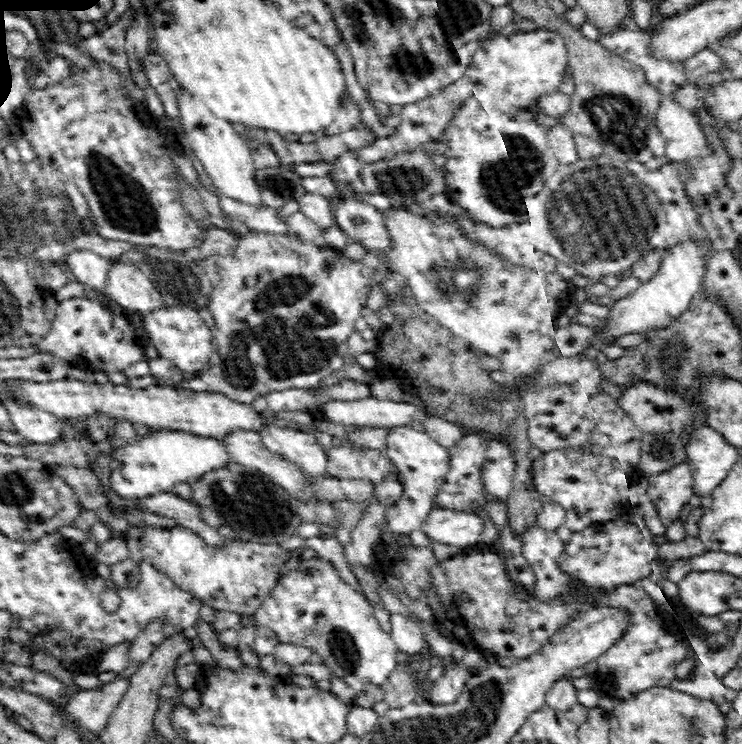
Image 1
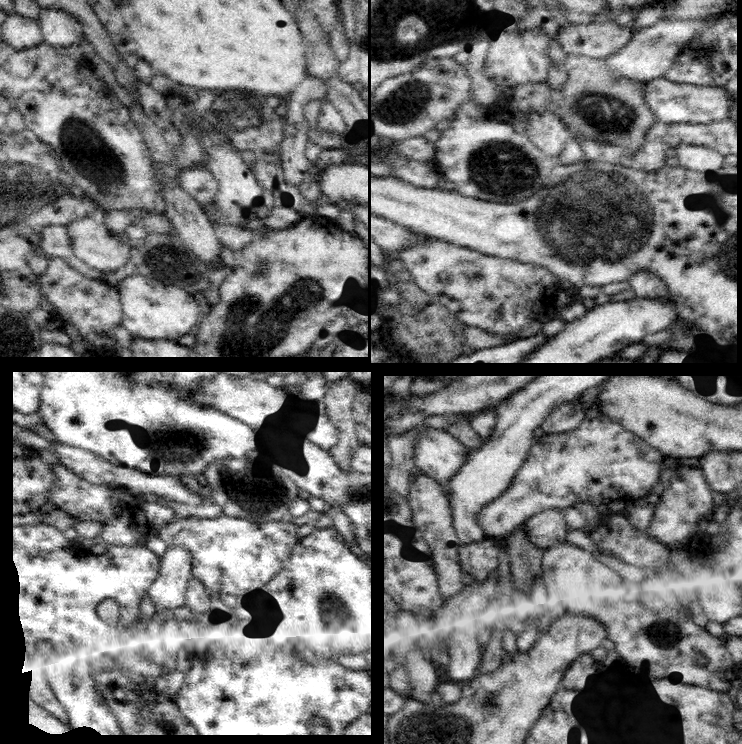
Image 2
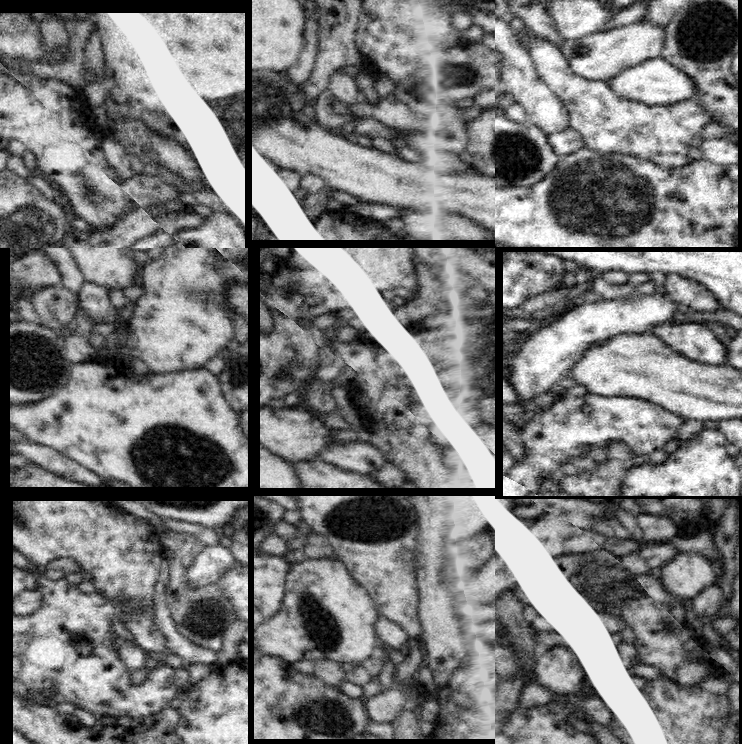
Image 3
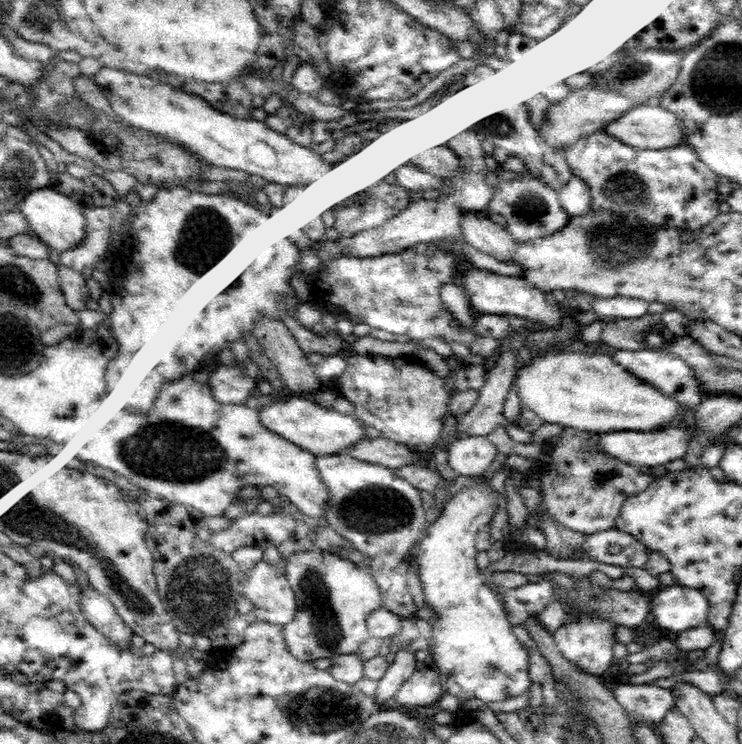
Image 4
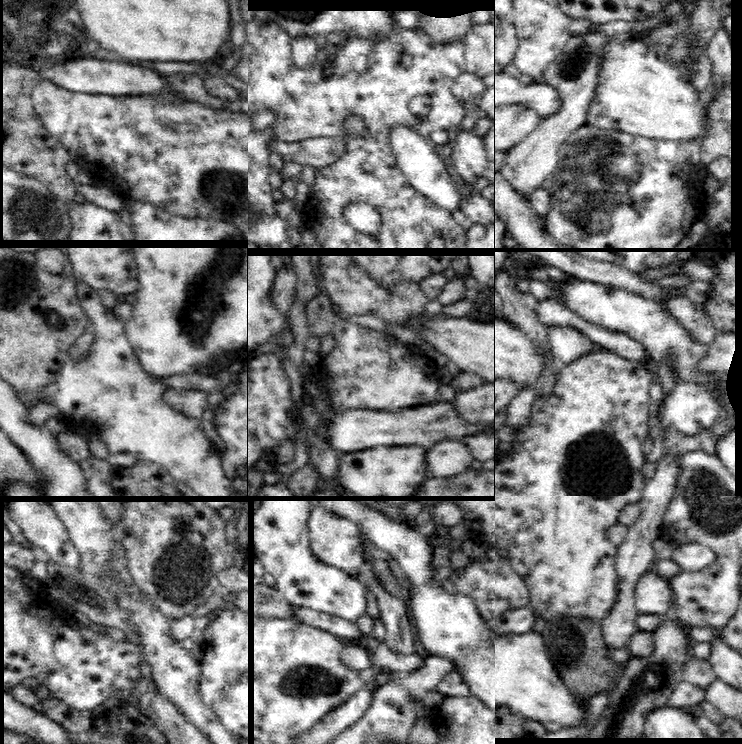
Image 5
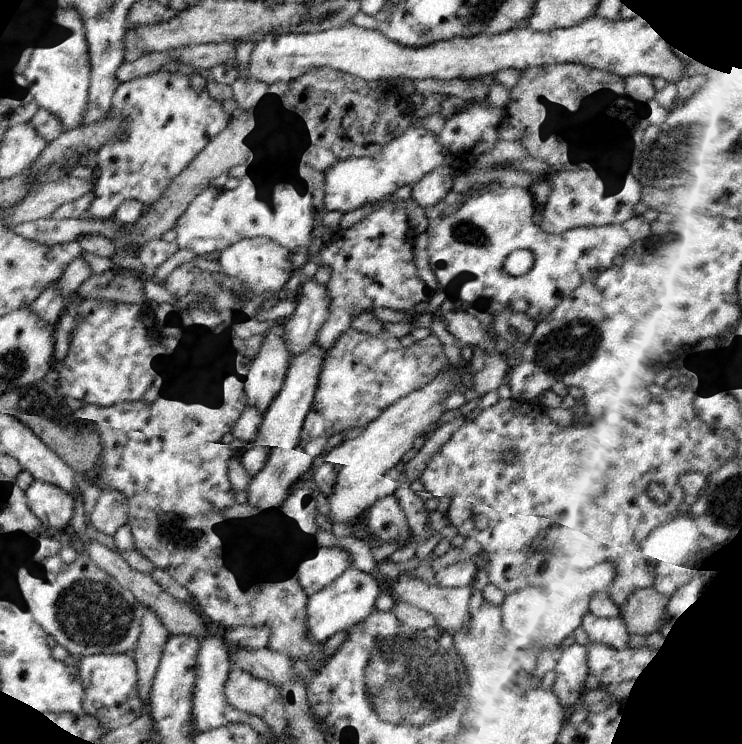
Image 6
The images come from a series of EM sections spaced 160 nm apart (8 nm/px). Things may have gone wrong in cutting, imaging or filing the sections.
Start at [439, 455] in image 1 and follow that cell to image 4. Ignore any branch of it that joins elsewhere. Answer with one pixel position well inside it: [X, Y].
[473, 456]

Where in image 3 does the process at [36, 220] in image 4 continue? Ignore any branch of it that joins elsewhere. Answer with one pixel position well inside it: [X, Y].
[108, 261]

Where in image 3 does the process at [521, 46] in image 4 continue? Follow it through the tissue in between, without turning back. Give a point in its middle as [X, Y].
[611, 125]

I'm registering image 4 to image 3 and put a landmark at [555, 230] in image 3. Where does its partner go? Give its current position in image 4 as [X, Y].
[573, 274]

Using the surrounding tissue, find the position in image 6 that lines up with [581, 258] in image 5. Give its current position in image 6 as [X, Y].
[368, 629]

